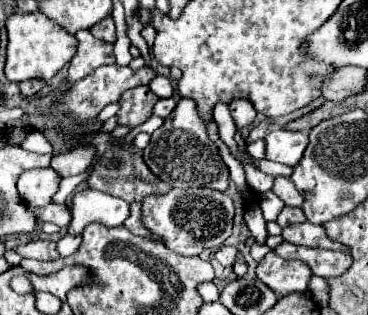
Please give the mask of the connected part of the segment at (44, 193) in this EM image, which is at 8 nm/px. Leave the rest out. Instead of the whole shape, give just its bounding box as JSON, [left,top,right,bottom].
[17,167,60,206]

